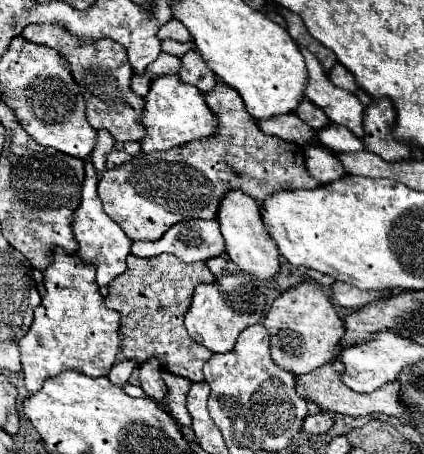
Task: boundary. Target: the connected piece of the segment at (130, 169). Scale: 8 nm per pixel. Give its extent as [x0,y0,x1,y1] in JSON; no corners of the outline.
[98,82,318,242]

